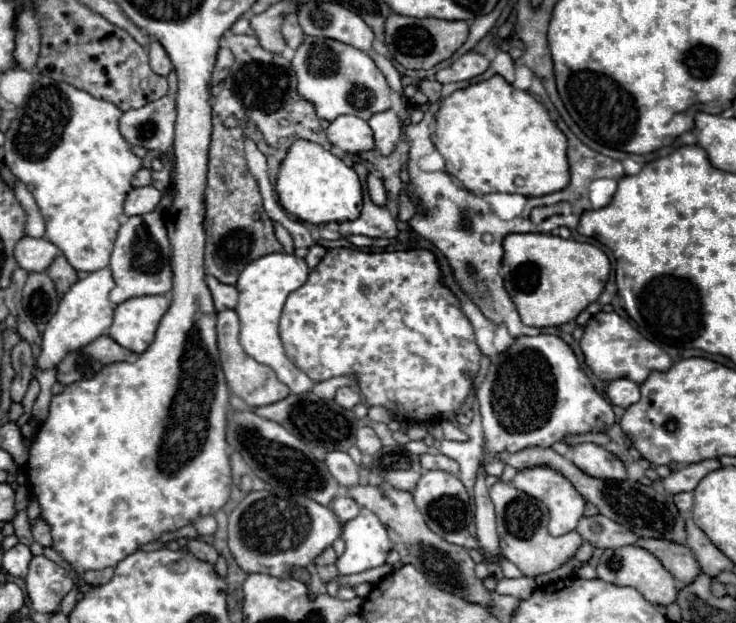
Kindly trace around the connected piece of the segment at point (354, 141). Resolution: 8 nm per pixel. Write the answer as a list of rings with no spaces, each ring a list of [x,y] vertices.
[[[342,115],[330,123],[326,131],[332,145],[344,153],[362,153],[374,149],[374,137],[370,125],[354,115]]]

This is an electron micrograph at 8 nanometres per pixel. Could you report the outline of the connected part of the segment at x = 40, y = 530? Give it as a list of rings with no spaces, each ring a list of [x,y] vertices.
[[[38,519],[34,525],[34,541],[40,543],[42,547],[50,547],[52,545],[52,537],[50,537],[50,527],[46,525],[46,521]]]

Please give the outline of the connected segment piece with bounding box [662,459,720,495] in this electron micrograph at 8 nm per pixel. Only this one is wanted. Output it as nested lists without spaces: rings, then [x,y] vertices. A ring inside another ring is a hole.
[[[706,459],[700,463],[692,463],[692,465],[684,465],[676,471],[672,471],[664,481],[664,489],[666,493],[674,495],[674,493],[682,493],[682,491],[694,491],[694,487],[700,483],[700,479],[704,475],[708,475],[710,471],[720,469],[718,459]]]

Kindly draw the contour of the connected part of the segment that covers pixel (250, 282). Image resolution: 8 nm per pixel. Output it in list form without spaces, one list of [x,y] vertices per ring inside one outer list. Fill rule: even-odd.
[[[272,253],[266,257],[260,257],[258,261],[252,261],[238,277],[236,289],[240,291],[238,297],[238,307],[236,313],[240,317],[242,325],[242,349],[254,357],[258,363],[270,365],[276,373],[276,377],[290,387],[292,393],[310,393],[316,381],[312,381],[302,369],[298,369],[284,353],[280,335],[278,335],[278,323],[280,323],[280,313],[286,303],[286,297],[302,287],[308,279],[308,265],[304,259],[290,255],[290,253]]]

